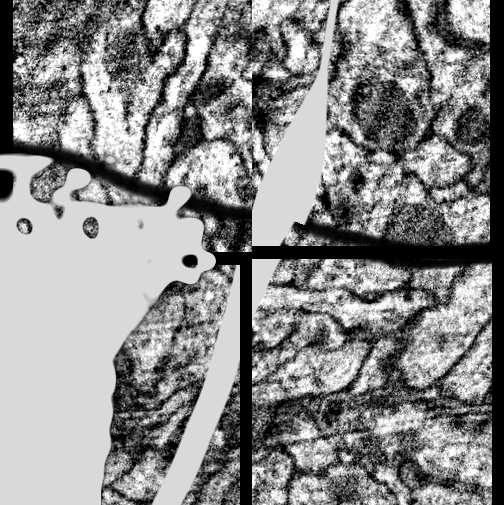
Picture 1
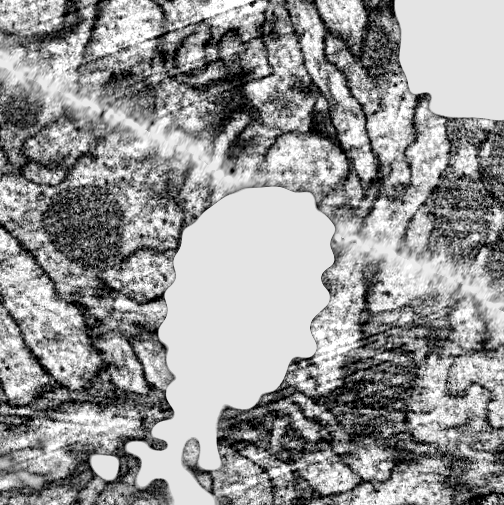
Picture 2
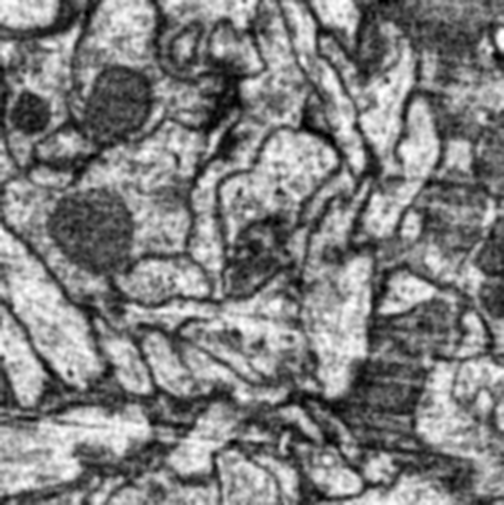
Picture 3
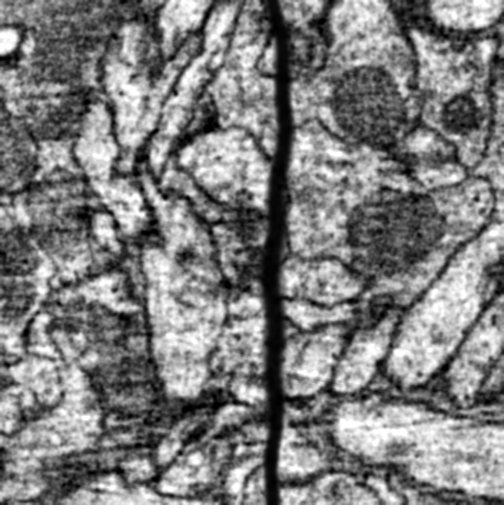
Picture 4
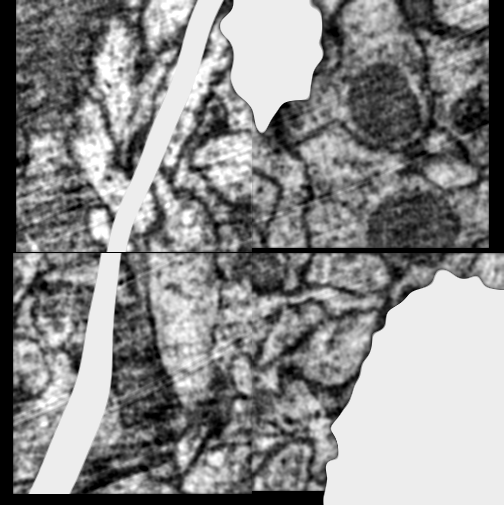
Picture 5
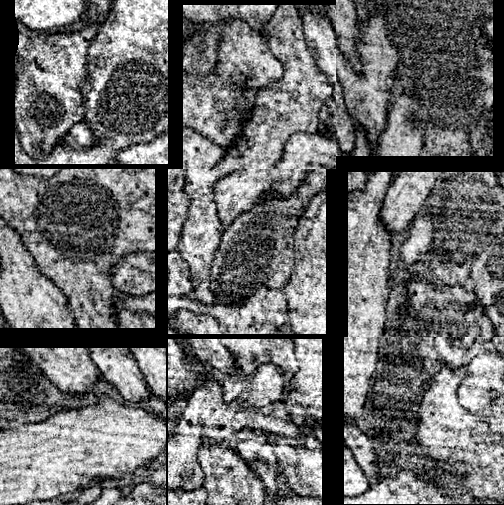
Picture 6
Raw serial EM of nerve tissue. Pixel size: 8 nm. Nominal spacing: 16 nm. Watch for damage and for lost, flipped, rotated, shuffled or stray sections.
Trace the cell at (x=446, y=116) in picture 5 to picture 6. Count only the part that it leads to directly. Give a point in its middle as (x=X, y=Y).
(x=49, y=71)

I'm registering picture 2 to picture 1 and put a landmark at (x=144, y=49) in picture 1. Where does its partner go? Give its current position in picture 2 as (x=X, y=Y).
(x=364, y=46)

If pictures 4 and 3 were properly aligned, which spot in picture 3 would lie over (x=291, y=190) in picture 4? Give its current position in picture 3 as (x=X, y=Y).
(x=187, y=189)

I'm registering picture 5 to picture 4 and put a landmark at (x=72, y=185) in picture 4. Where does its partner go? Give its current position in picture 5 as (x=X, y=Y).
(x=67, y=179)

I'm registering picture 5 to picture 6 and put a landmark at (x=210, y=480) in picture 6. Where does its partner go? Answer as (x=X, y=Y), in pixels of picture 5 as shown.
(x=302, y=473)

